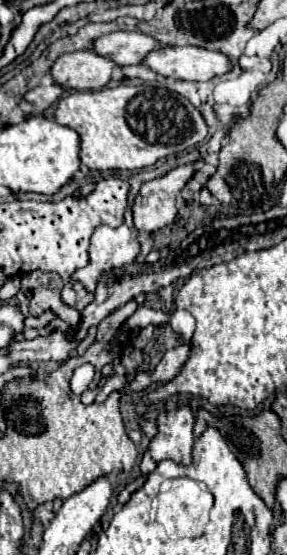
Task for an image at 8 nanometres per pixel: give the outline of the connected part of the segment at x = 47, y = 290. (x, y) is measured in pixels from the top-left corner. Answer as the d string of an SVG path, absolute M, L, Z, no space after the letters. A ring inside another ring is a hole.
M31 271L21 275L21 289L17 295L21 295L19 299L19 309L23 315L33 315L39 317L43 315L43 311L55 311L57 317L61 317L65 323L69 325L77 325L77 309L63 303L61 299L61 289L63 289L63 279L57 273L45 273L45 271Z

